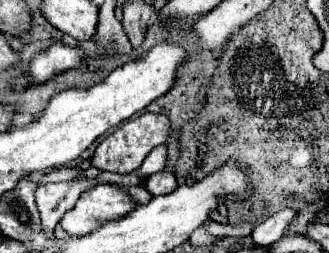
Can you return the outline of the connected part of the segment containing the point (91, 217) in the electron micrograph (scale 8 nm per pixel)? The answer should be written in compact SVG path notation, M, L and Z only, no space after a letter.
M98 185L78 199L74 209L66 213L60 227L68 235L88 235L106 221L118 221L132 213L138 203L118 185Z

